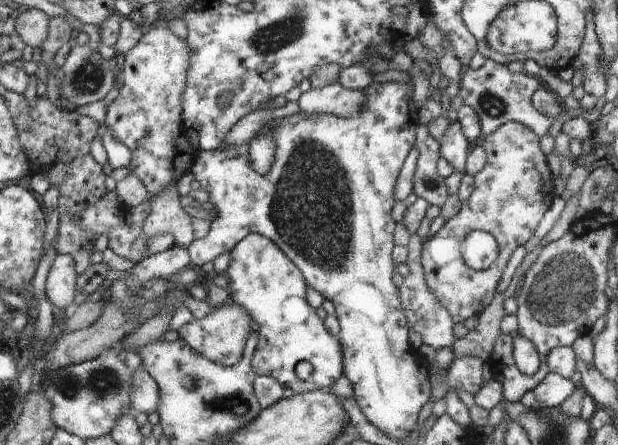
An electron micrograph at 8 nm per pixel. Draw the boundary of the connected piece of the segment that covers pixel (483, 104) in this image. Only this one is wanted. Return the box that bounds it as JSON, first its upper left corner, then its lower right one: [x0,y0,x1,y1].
[459,59,602,138]

